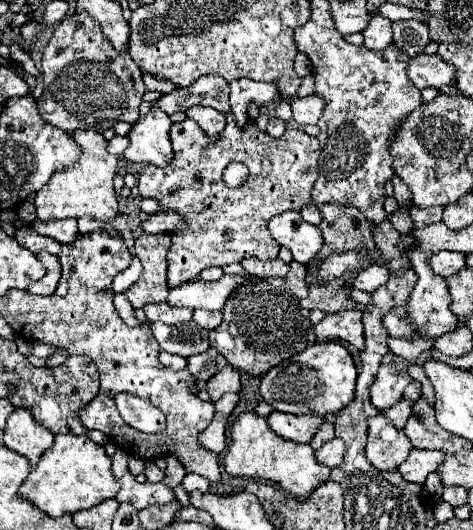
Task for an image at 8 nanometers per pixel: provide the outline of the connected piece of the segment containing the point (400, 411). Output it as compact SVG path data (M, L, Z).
M399 400L399 404L385 410L383 416L387 416L395 428L405 428L405 424L407 424L407 420L411 416L411 406L413 406L411 400Z

